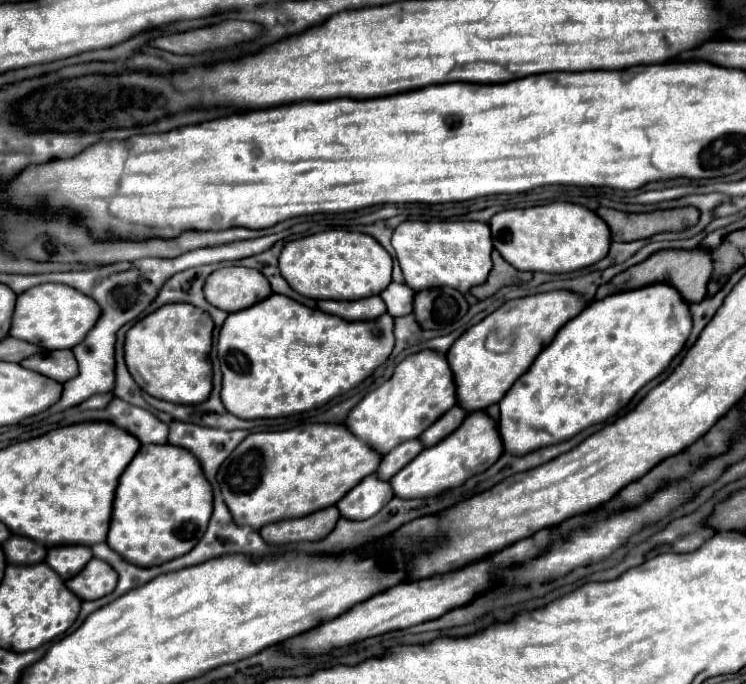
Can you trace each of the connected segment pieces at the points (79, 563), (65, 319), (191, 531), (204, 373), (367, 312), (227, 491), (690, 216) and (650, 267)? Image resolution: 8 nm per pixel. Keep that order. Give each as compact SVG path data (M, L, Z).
M52 546L48 548L46 564L52 566L64 580L78 574L92 560L92 550L88 546Z
M64 284L32 286L30 290L20 292L16 298L10 336L40 346L44 350L74 348L84 340L84 334L88 334L92 322L96 322L96 314L100 314L100 310L96 310L96 302L92 302L92 298L76 292L70 286Z
M140 446L116 490L108 546L136 566L158 566L188 554L204 536L212 516L212 486L196 456L186 448Z
M186 302L166 304L152 314L140 318L128 332L124 342L124 360L126 366L136 378L136 384L168 402L204 402L208 390L212 390L212 316Z
M380 296L360 298L356 302L332 302L332 300L318 300L316 302L322 312L336 314L344 320L372 320L386 312L386 306Z
M300 424L282 432L256 432L248 434L240 446L228 456L228 462L220 466L218 484L222 496L238 524L260 530L270 522L284 518L298 518L312 514L320 508L334 506L344 494L348 494L360 480L374 474L382 456L376 454L366 442L360 442L344 424Z
M694 206L654 210L644 214L628 214L612 208L598 208L596 214L610 226L612 240L616 242L642 240L658 232L680 232L688 226L694 226L700 216L700 212Z
M700 246L692 248L692 250L660 250L660 252L654 252L650 258L646 258L644 262L618 274L614 278L614 292L642 288L652 282L664 282L664 284L670 284L676 290L680 290L684 300L700 302L706 296L706 284L712 274L712 262L714 262L712 250L700 248Z

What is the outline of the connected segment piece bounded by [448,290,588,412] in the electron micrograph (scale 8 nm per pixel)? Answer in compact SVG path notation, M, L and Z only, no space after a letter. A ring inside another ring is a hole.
M552 290L508 302L510 304L502 304L482 322L468 328L448 350L448 364L454 372L454 380L458 386L458 400L460 406L464 406L468 412L486 410L490 404L500 402L506 390L530 368L534 358L552 342L556 332L588 306L584 296L570 290ZM492 330L496 330L500 336L516 334L510 352L494 354L484 348L484 340Z

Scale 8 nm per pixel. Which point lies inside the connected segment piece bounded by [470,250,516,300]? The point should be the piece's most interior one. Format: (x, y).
(502, 274)

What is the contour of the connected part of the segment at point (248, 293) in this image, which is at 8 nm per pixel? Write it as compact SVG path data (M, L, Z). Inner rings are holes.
M228 266L208 276L204 294L212 306L226 312L236 312L268 298L272 288L258 270Z

